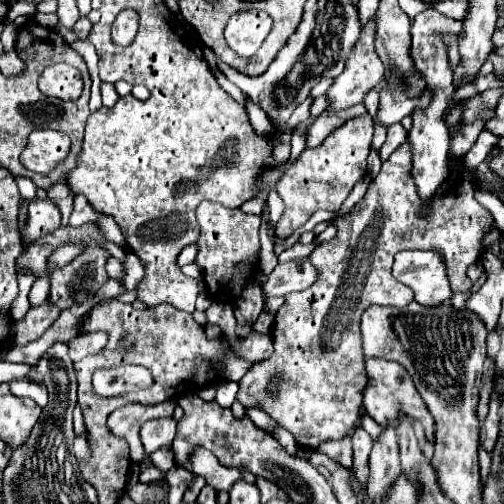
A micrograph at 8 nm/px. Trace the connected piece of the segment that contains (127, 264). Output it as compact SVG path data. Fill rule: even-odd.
M126 252L126 258L124 258L124 278L120 280L122 288L128 292L128 290L134 290L134 286L142 280L144 276L144 268L142 268L142 262L138 260L138 256L134 256L132 252Z

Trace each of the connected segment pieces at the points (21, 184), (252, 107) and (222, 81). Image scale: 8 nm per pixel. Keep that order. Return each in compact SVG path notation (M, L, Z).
M14 176L14 180L18 184L18 190L20 190L22 198L28 198L28 200L37 198L36 186L34 186L34 182L30 178L26 178L26 176Z
M246 96L246 110L248 110L248 114L250 114L250 122L252 122L254 130L256 130L260 136L268 136L268 134L272 132L272 124L270 124L270 120L266 118L266 112L262 112L262 108L260 108L254 100L250 100L248 96Z
M214 70L214 76L216 76L216 80L218 80L218 84L236 100L236 102L242 102L242 106L244 106L244 96L246 94L242 94L234 84L230 84L228 80L226 80L226 76L220 72L220 70Z

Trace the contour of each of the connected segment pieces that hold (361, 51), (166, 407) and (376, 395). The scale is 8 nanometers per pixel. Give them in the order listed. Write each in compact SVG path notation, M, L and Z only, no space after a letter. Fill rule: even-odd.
M370 18L346 60L344 72L328 88L332 108L348 108L360 104L370 88L376 88L380 82L384 82L386 68L382 68L382 60L378 60L374 50L374 30L376 18Z
M166 400L154 406L144 406L144 404L128 404L118 408L114 414L110 414L108 418L108 428L128 440L130 444L130 458L134 464L142 464L146 460L146 452L144 446L140 442L140 428L144 422L148 420L171 417L176 406L175 400Z
M366 360L366 372L368 372L368 384L364 390L364 406L368 416L374 418L382 428L396 426L402 416L408 416L410 420L422 422L426 440L434 442L434 420L426 412L426 404L422 404L408 372L398 362L388 362L388 360Z

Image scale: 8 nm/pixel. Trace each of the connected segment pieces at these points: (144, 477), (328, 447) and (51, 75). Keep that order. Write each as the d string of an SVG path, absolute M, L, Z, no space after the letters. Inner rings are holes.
M148 467L144 471L140 472L139 474L139 481L141 483L149 484L155 481L160 481L164 479L166 473L160 472L155 467Z
M350 438L320 444L318 452L328 454L332 460L340 462L344 468L352 468L352 442L350 442Z
M56 63L46 66L46 70L40 74L38 88L42 94L50 98L57 98L61 102L73 102L82 93L83 79L76 68L66 63Z

